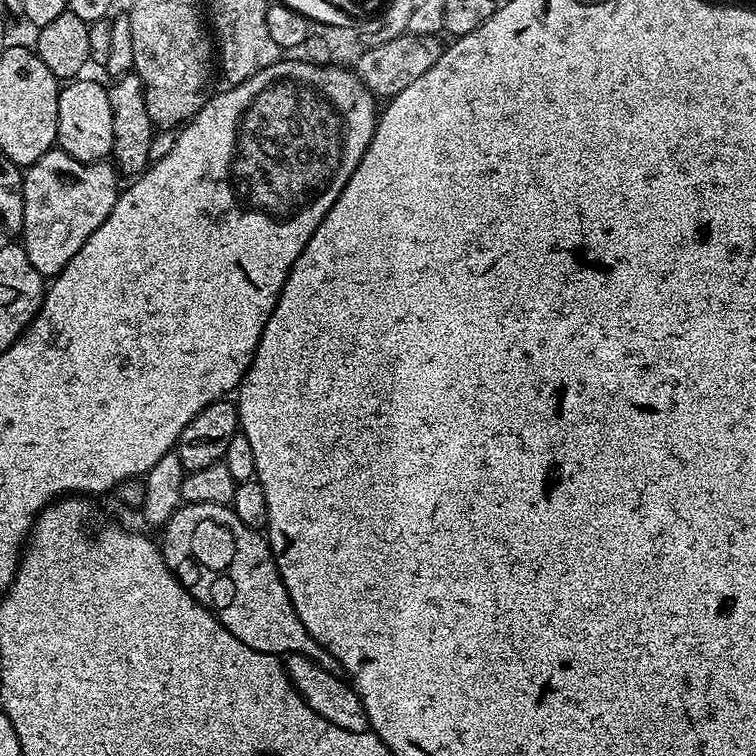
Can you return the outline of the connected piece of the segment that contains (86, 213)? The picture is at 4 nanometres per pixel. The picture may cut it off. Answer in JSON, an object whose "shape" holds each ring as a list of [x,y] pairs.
{"shape":[[[53,150],[42,154],[33,164],[27,165],[23,173],[24,181],[24,226],[22,231],[22,246],[26,250],[26,258],[30,258],[30,266],[38,270],[38,274],[45,278],[55,278],[56,275],[82,250],[86,238],[106,222],[110,210],[114,210],[114,202],[118,195],[116,188],[118,172],[111,163],[97,162],[83,164],[70,154]]]}

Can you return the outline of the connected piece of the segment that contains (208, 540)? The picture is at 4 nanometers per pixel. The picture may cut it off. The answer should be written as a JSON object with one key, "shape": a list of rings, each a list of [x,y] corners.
{"shape":[[[181,503],[175,514],[162,525],[164,544],[162,551],[166,566],[178,578],[183,588],[208,609],[218,623],[238,642],[246,642],[250,650],[269,652],[275,656],[289,653],[312,654],[318,645],[311,634],[302,626],[294,606],[290,602],[290,594],[278,574],[278,566],[272,557],[272,547],[259,531],[244,525],[236,517],[231,507],[222,504],[190,504]]]}

